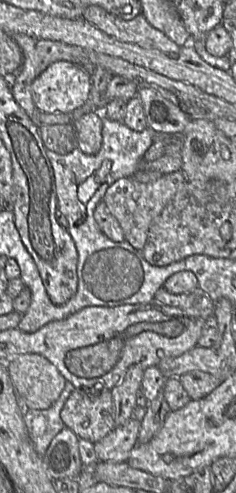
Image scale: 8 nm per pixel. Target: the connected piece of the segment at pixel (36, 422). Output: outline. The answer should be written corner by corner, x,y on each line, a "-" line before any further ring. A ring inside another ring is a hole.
66,381
61,394
49,408
43,410
23,409
27,433
40,456
46,451
52,439
65,427
60,412
73,390
73,385

